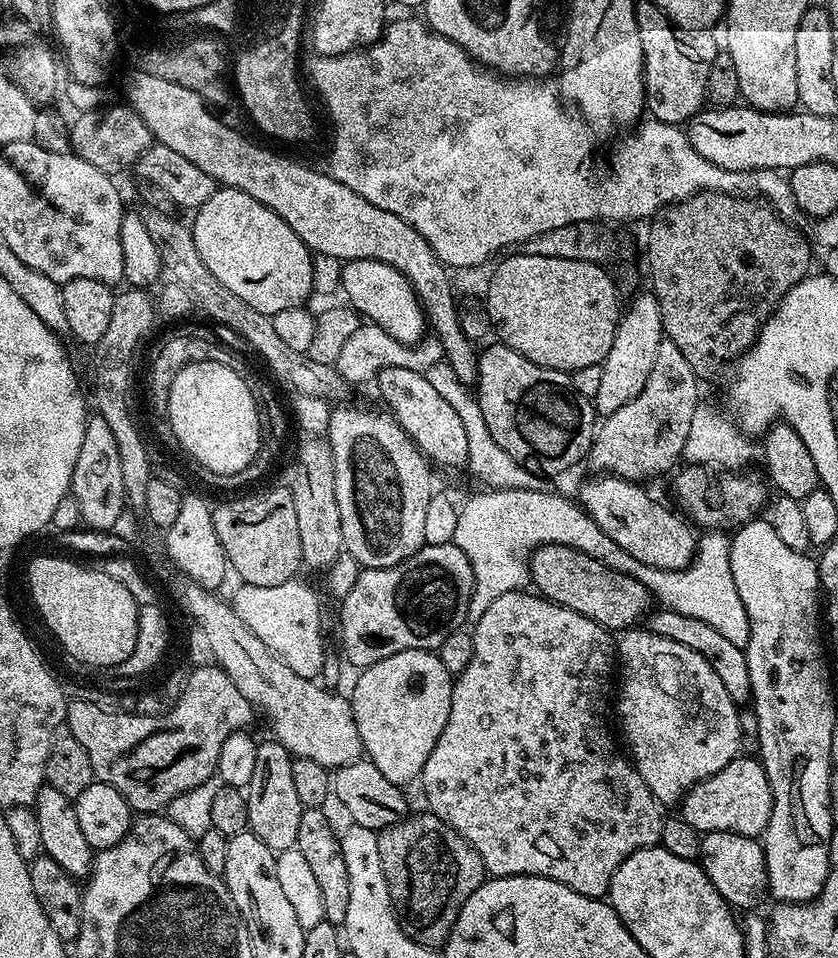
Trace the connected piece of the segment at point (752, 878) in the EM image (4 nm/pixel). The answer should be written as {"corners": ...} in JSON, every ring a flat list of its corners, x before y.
{"corners":[[706,832,700,837,700,858,698,861,701,868,704,869,704,873,710,878,710,882,714,882,714,890,718,890,718,894,722,894,722,898,733,909,739,910,739,908,752,908,748,910,756,910,760,903,765,899,769,899,770,893,768,890,768,871,766,870,766,858,764,857,764,845,755,836,743,836,742,834,734,834,733,832]]}

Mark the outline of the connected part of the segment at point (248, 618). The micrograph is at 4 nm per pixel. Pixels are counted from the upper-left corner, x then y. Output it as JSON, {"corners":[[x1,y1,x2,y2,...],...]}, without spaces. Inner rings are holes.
{"corners":[[300,578,287,580,282,582,282,586,254,586,241,583,240,589,230,596,230,603,238,614,238,618,242,618,242,622,246,622,246,626,250,626,250,630,254,630,254,634,258,634,258,638,262,638,262,642,266,642,266,646,278,659,286,662,286,666,290,666,290,670,294,670,294,674,312,680,319,677,322,670,326,646,324,646,324,638,320,634,320,600,311,586,303,584,302,580]]}

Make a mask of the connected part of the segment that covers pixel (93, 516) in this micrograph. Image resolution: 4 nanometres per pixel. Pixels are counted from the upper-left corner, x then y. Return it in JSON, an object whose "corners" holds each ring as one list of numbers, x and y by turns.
{"corners":[[92,414,88,417,86,434,82,438,82,450,78,450,78,462,74,462,70,495,78,502,81,521,89,529,96,529,99,532,115,529,115,524,119,522,124,508,126,509,126,497,122,486,122,458,118,458,118,446,114,442,114,430,110,430,106,418,102,418,98,414]]}

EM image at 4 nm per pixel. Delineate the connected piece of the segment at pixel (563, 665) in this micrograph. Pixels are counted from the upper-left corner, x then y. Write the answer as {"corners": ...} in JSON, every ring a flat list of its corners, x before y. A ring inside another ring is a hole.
{"corners":[[517,590,502,594,502,598,494,598,494,603,488,607,486,614,482,614,482,618,478,618,478,622,471,629,472,641,474,642,474,650,470,654,470,662,466,662,466,670,462,670,452,681,452,697,450,698,450,718,446,718,446,726,442,730,442,734,438,738,438,742,434,746,434,750,430,750,430,758,426,758,426,766,420,771,418,777,419,783,424,783,424,796,428,799,427,811,433,816,437,816,442,822,446,822,454,829,462,838,466,838,466,842,470,842,470,846,474,846,474,850,478,850,478,854,484,863,485,873,491,874,493,877,498,876,541,876,542,878,550,878,554,882,562,882,566,886,570,886,570,890,574,890,583,896,595,896,604,898,608,895,608,887,614,878,614,874,618,870,618,866,622,866,622,862,626,862,626,858,630,858,630,854,634,854,643,848,651,848,659,845,660,835,662,834,662,826,665,817,660,816,662,805,656,800,654,794,651,793,650,787,643,781,642,774,638,774,635,764,623,751,616,752,616,744,612,741,612,732,608,729,608,716,610,720,610,700,607,700,608,687,614,684,614,640,611,640,609,629,604,628,598,622,594,622,590,618,586,618,582,614,578,614,574,610,570,610,561,604,555,604,552,600,546,600,539,594,533,594,531,591]]}

